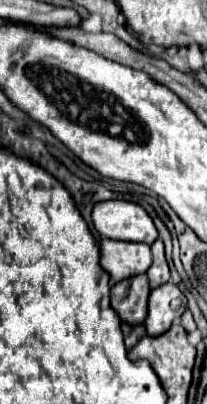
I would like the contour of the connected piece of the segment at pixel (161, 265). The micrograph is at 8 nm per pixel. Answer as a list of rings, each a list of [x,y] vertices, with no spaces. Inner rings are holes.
[[[160,238],[152,244],[152,256],[154,256],[154,262],[152,262],[150,270],[146,272],[146,276],[150,280],[150,288],[158,288],[158,286],[170,282],[170,270],[168,270],[168,262],[164,258],[164,244]]]

